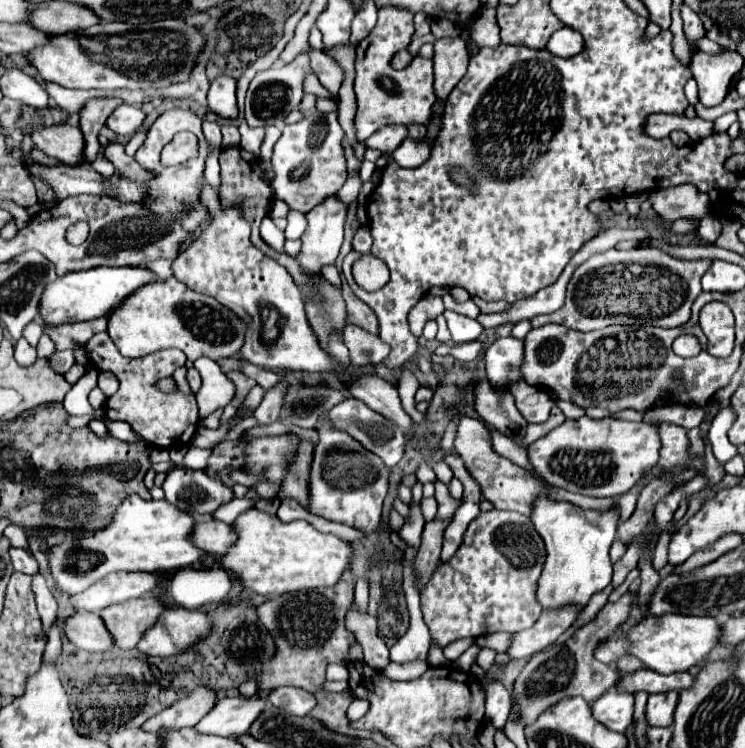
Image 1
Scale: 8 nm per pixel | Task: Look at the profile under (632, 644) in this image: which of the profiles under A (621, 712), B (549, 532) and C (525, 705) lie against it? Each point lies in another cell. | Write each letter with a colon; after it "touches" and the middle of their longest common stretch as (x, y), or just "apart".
A: apart
B: apart
C: touches (597, 646)

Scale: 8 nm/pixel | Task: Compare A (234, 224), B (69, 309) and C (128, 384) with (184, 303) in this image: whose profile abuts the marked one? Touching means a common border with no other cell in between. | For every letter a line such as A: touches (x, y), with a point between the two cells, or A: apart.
A: touches (219, 302)
B: touches (130, 295)
C: touches (144, 355)

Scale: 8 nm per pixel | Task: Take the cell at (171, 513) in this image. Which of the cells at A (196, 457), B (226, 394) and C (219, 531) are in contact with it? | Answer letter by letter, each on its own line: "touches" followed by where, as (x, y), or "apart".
A: apart
B: apart
C: touches (194, 542)

